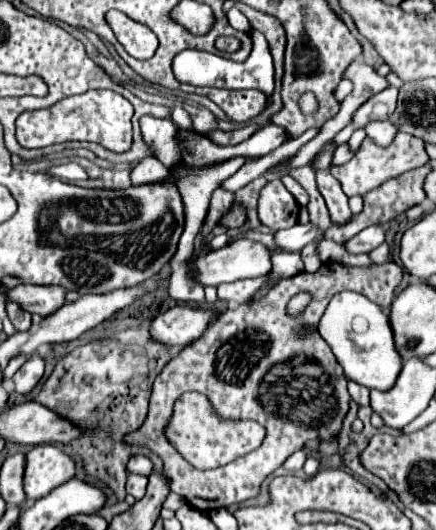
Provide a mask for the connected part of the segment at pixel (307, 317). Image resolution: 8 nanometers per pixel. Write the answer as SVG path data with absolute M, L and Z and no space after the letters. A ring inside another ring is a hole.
M323 263L317 273L299 273L283 279L265 297L243 303L235 309L227 309L219 315L205 335L187 345L177 357L173 357L153 383L153 395L149 403L149 415L145 425L125 435L127 443L147 445L163 459L163 471L171 481L171 491L181 495L189 505L201 511L217 507L231 507L243 503L259 493L263 477L271 475L283 465L283 461L295 451L303 449L309 441L335 441L341 433L343 419L349 411L347 379L341 365L331 351L325 351L325 341L317 331L299 335L295 329L301 325L317 327L323 307L339 291L357 291L381 305L389 313L395 287L403 279L403 269L395 263L383 263L373 267L347 267L341 263ZM299 291L313 295L311 305L299 317L285 313L287 301ZM197 391L205 395L221 419L253 419L267 429L265 441L257 451L251 451L237 461L213 471L197 471L183 459L183 455L171 447L165 437L169 417L175 401L187 393ZM215 501L215 503L205 503Z

